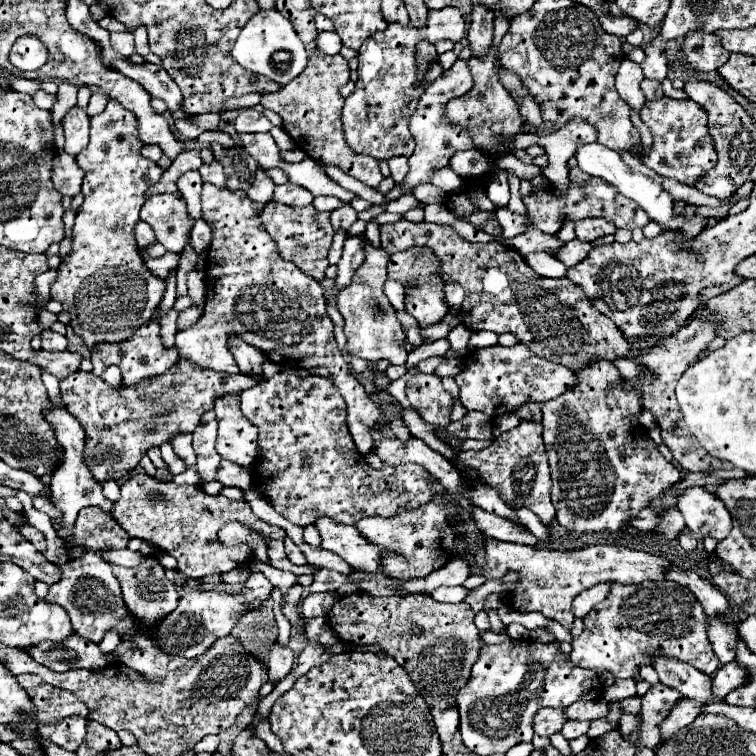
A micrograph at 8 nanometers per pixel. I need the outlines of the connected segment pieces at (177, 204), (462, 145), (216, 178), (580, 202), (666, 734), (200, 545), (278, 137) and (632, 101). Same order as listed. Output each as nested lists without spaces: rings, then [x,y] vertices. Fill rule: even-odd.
[[[152,194],[142,206],[140,218],[148,222],[156,240],[168,252],[182,252],[194,220],[180,194]]]
[[[458,58],[452,64],[452,68],[446,70],[444,76],[434,80],[432,86],[422,94],[422,98],[418,102],[418,108],[410,118],[410,132],[412,132],[412,136],[416,140],[416,148],[414,148],[412,156],[408,158],[408,166],[410,166],[408,174],[404,176],[404,180],[400,184],[396,184],[400,190],[404,190],[404,194],[412,194],[418,184],[428,184],[436,170],[448,166],[448,160],[450,160],[450,156],[454,152],[472,148],[470,136],[462,128],[452,126],[444,118],[444,104],[454,96],[464,96],[470,88],[472,88],[472,74],[468,70],[468,64]]]
[[[214,160],[212,164],[202,164],[202,168],[198,170],[202,174],[202,182],[210,182],[218,188],[224,188],[226,186],[226,176],[222,172],[222,166]]]
[[[590,178],[590,182],[582,184],[582,186],[570,184],[566,197],[556,198],[551,194],[538,192],[538,194],[528,194],[522,200],[526,204],[530,220],[542,232],[552,234],[552,236],[560,230],[560,220],[564,220],[564,218],[574,220],[574,222],[582,220],[582,218],[604,218],[604,220],[612,222],[616,228],[628,228],[628,230],[642,228],[648,224],[648,214],[636,202],[632,202],[626,196],[622,196],[620,192],[616,192],[614,184],[608,184],[606,180],[600,180],[600,178]]]
[[[684,698],[680,704],[676,704],[670,712],[670,716],[660,724],[660,734],[662,734],[662,742],[670,740],[680,728],[692,724],[696,720],[696,716],[700,714],[700,706],[688,698]]]
[[[136,468],[130,478],[120,488],[120,500],[114,502],[112,512],[120,526],[128,532],[128,536],[136,536],[146,540],[148,544],[166,550],[178,560],[180,572],[192,578],[202,578],[208,572],[230,572],[238,566],[246,566],[254,560],[254,548],[248,542],[240,542],[234,546],[226,546],[218,540],[220,528],[228,520],[236,520],[246,528],[258,532],[266,544],[274,540],[284,540],[284,528],[270,526],[256,518],[250,506],[244,500],[228,500],[226,496],[210,496],[202,488],[192,484],[174,484],[162,482],[154,476],[146,474],[144,468]],[[158,490],[164,494],[164,500],[150,500],[148,492]]]
[[[272,128],[270,134],[272,134],[272,138],[276,140],[276,144],[278,144],[280,150],[292,150],[292,148],[294,148],[294,142],[290,140],[290,136],[288,136],[282,128]]]
[[[624,58],[622,64],[620,64],[620,70],[616,74],[616,90],[620,94],[620,98],[636,112],[642,110],[646,98],[644,98],[644,92],[640,88],[640,82],[644,80],[644,74],[642,74],[642,68],[640,64]]]

